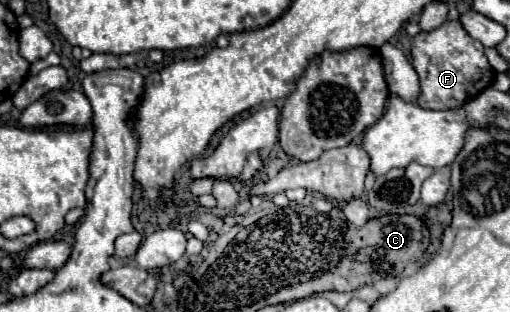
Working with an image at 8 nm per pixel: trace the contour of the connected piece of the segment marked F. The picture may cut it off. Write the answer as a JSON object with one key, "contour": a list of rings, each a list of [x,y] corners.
{"contour":[[[446,21],[432,31],[420,31],[412,41],[412,65],[422,85],[422,95],[418,99],[420,107],[456,109],[492,85],[494,71],[484,55],[484,45],[472,39],[462,29],[460,21]]]}

